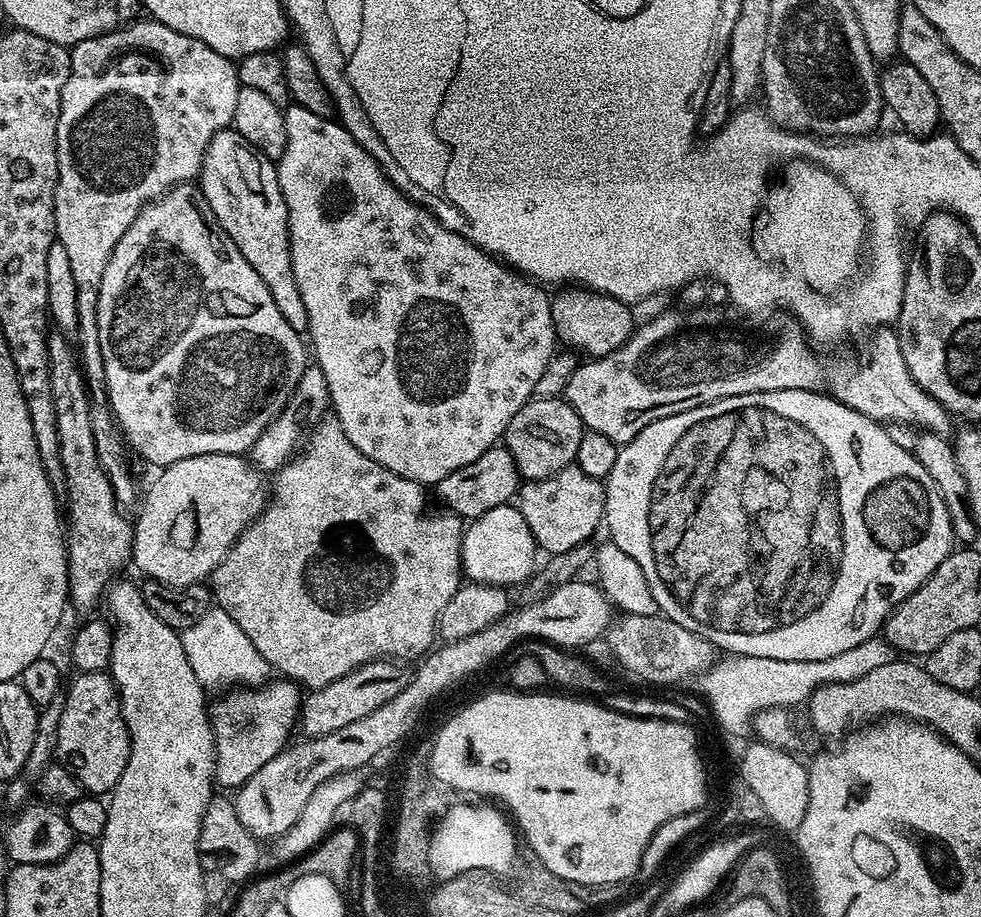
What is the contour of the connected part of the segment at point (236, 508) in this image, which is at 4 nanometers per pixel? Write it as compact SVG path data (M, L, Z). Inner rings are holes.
M218 454L195 455L193 458L180 459L176 463L165 465L159 472L160 476L153 482L145 498L143 495L140 507L140 514L135 517L132 535L132 564L140 570L141 577L149 580L156 580L168 589L178 589L190 587L192 584L198 584L207 581L211 577L212 571L221 563L226 553L232 548L232 544L237 540L241 533L256 520L264 510L264 505L268 501L268 484L263 473L245 457L241 455Z

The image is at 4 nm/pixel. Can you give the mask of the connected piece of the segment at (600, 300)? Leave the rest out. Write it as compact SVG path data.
M560 290L557 296L553 295L551 297L552 302L552 317L554 318L554 326L556 327L556 339L559 341L561 345L569 344L567 346L569 349L575 350L577 353L582 354L585 352L585 357L588 358L597 358L599 356L611 356L614 350L618 350L626 341L632 337L632 333L634 331L634 323L632 324L632 311L633 309L629 307L629 305L624 304L620 300L615 300L612 296L602 296L598 292L590 292L587 290Z

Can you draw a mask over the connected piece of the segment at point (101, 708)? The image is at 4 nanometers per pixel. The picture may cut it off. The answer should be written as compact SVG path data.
M107 671L82 672L75 678L77 680L69 688L67 685L64 696L62 722L58 722L55 759L81 784L85 793L108 794L116 787L118 778L122 778L122 770L126 770L132 741L120 709L120 693L117 692L116 683L112 681L112 677Z

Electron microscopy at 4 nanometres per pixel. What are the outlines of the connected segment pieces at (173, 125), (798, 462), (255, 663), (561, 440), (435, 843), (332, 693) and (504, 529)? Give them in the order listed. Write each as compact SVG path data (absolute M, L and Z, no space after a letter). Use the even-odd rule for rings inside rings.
M137 18L124 25L123 28L115 28L94 38L86 38L82 42L71 45L72 65L70 74L66 78L66 86L62 90L62 102L60 103L60 117L58 118L58 134L56 135L56 153L58 154L58 178L56 179L56 197L54 198L54 222L56 223L56 238L59 244L66 246L66 254L70 261L70 271L74 274L74 287L78 296L78 326L74 333L74 344L78 349L80 370L84 376L84 382L88 386L92 406L92 429L94 430L94 446L98 446L98 460L102 462L102 468L110 478L110 486L116 495L116 502L121 506L137 503L136 480L132 477L132 468L128 465L129 449L126 447L125 437L122 435L119 425L105 404L108 383L106 382L106 362L102 362L102 342L98 342L98 294L102 290L102 274L110 262L110 254L114 254L114 246L122 237L137 223L138 217L144 209L153 202L159 201L164 193L175 188L177 184L186 184L195 181L200 175L200 167L204 161L206 150L214 138L224 128L232 128L234 118L234 106L238 106L238 94L240 93L240 79L236 73L236 64L229 57L218 54L218 50L210 50L206 42L198 38L190 38L186 34L178 34L178 30L170 30L162 22L151 18Z
M774 390L773 392L755 392L754 394L742 394L741 396L715 400L709 404L698 406L694 410L686 410L682 414L670 414L666 418L658 418L658 422L650 422L650 426L646 426L629 444L620 448L618 458L614 462L614 470L610 470L604 484L603 523L606 528L608 524L610 540L624 550L630 558L634 558L635 562L638 562L638 566L642 568L646 582L649 583L650 591L654 594L655 601L658 602L659 611L663 615L669 616L674 622L678 622L678 626L686 626L686 630L706 638L715 644L717 649L737 656L778 658L779 660L793 660L794 662L818 662L818 658L834 658L834 654L842 654L844 651L852 649L853 646L866 642L871 636L877 635L883 629L884 621L887 620L889 614L895 612L896 607L903 600L910 598L910 594L914 594L914 590L918 590L922 586L922 582L926 582L926 578L930 578L930 574L934 574L934 570L938 570L941 562L954 551L950 514L946 510L946 502L942 502L942 494L938 494L938 486L934 486L934 478L930 478L930 474L926 474L926 466L922 466L922 462L918 462L918 458L913 456L905 445L903 448L898 441L892 440L892 436L887 430L889 431L883 423L858 414L858 410L846 406L835 396L825 394L823 391Z
M218 606L209 607L192 626L180 632L182 650L186 650L186 662L205 690L220 688L232 690L237 686L259 686L269 679L270 669L266 658L254 650L254 642L246 638L246 633Z
M560 396L533 398L528 400L506 426L502 437L503 447L510 450L516 468L525 481L545 480L558 470L573 467L576 463L578 446L585 434L583 422L578 414Z
M484 802L468 803L472 804L456 804L453 808L449 807L439 817L440 825L437 823L431 833L427 864L431 875L437 876L435 878L437 881L452 879L464 870L475 867L476 864L488 864L490 868L504 868L504 864L512 860L512 840L517 833L509 817L499 807L489 806Z
M388 658L372 660L326 686L309 691L300 705L299 731L304 731L308 738L325 736L358 718L366 718L366 714L374 714L374 710L386 706L390 698L404 689L406 675L400 668L403 667L399 663Z
M511 503L494 506L494 510L486 510L486 514L476 517L464 529L460 562L463 575L471 583L523 585L537 571L536 555L538 549L536 540L530 534L530 526L526 526L526 518L522 518L519 507Z

